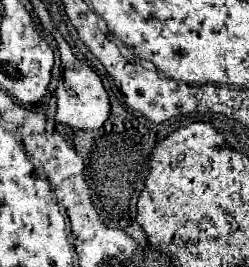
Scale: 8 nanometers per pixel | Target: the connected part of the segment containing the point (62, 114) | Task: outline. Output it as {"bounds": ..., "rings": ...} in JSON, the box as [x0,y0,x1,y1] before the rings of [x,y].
{"bounds":[50,30,110,130],"rings":[[[50,30],[50,34],[54,36],[58,50],[60,50],[60,62],[64,62],[64,72],[62,72],[62,80],[60,86],[56,88],[56,98],[58,98],[58,110],[56,110],[56,120],[62,124],[68,124],[72,128],[84,128],[84,130],[96,130],[100,128],[108,116],[110,116],[110,100],[108,94],[102,86],[102,80],[98,74],[94,74],[94,70],[90,66],[86,66],[84,62],[80,62],[72,48],[68,46],[68,42],[62,38],[60,32]]]}

